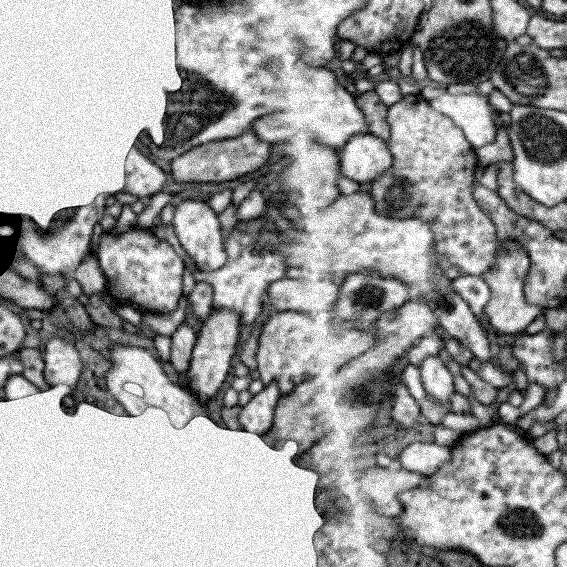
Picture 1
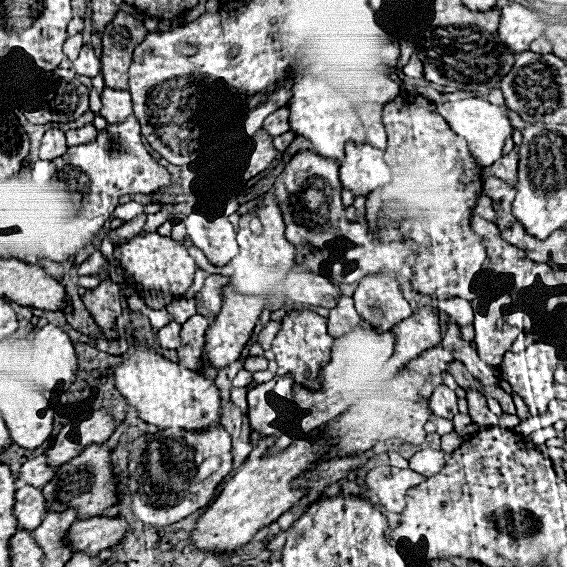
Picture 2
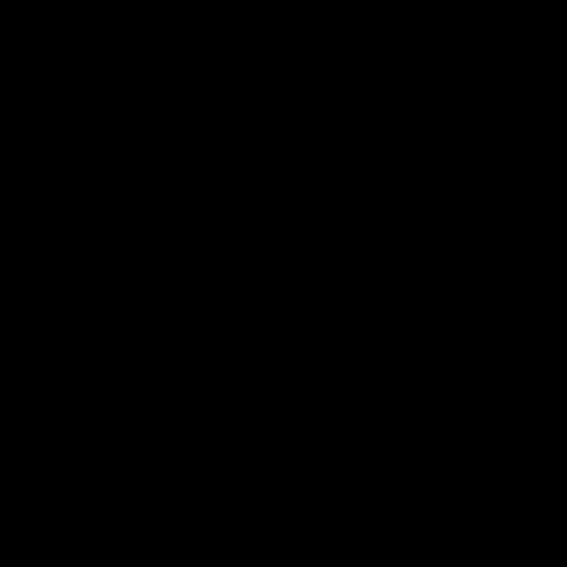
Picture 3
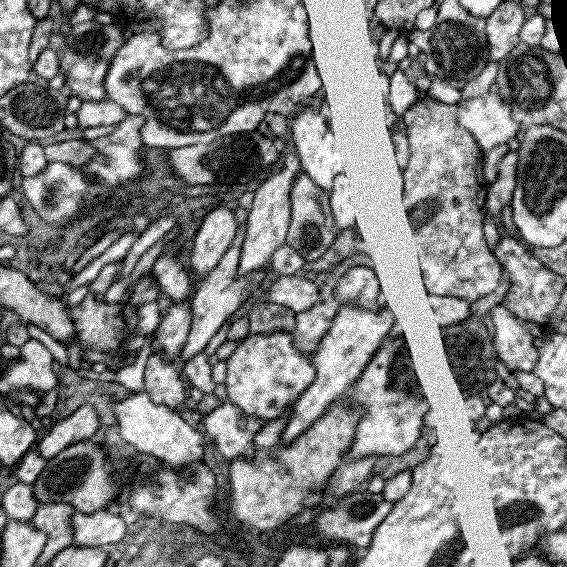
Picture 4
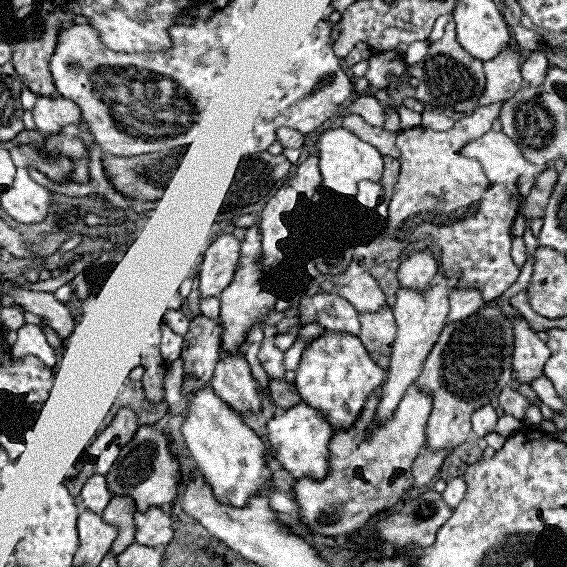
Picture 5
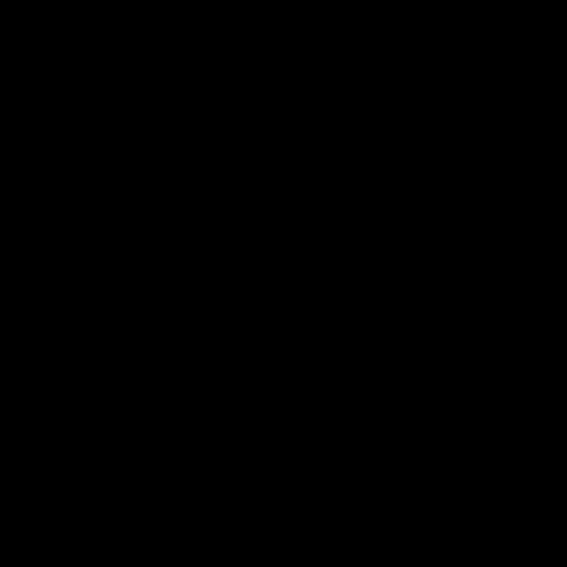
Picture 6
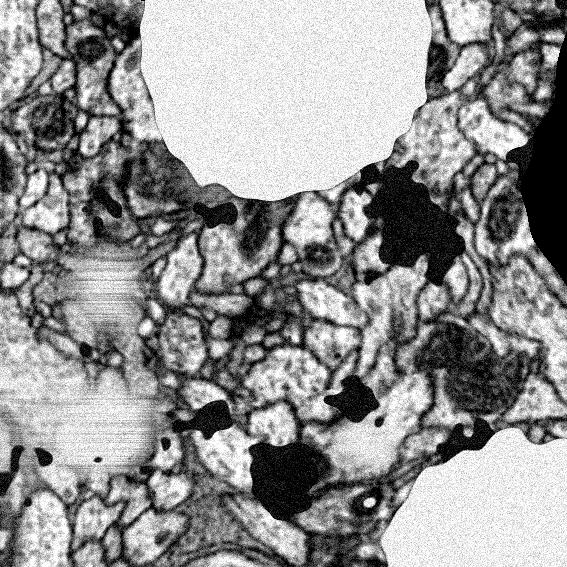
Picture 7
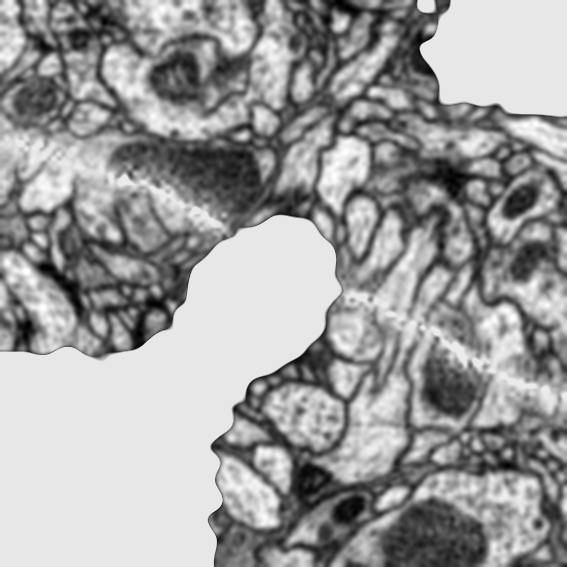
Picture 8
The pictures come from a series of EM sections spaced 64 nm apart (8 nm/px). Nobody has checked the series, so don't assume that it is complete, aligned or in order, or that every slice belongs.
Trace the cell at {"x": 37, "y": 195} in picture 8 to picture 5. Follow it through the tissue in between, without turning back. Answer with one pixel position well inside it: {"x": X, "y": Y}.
{"x": 28, "y": 204}

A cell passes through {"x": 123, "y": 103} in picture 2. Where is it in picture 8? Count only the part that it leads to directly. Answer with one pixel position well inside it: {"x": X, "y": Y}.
{"x": 91, "y": 116}

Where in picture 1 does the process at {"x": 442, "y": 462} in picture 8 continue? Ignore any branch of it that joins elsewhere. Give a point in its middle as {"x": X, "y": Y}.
{"x": 437, "y": 379}

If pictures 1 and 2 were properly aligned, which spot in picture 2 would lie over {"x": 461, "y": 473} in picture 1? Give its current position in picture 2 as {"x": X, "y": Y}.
{"x": 467, "y": 476}

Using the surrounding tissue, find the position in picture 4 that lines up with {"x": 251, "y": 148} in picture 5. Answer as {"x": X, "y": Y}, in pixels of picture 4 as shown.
{"x": 242, "y": 125}

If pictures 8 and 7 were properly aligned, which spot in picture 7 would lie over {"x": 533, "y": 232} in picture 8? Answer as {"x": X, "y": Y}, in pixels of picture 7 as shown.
{"x": 526, "y": 270}

